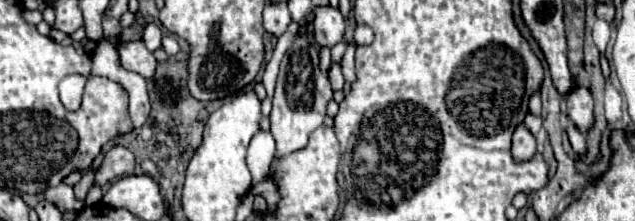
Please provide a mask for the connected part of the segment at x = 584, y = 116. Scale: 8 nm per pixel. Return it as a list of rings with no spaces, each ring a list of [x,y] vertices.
[[[577,82],[575,88],[571,92],[567,92],[567,96],[563,100],[565,100],[567,116],[571,118],[571,122],[581,132],[587,132],[593,126],[593,98],[591,98],[591,92]]]

